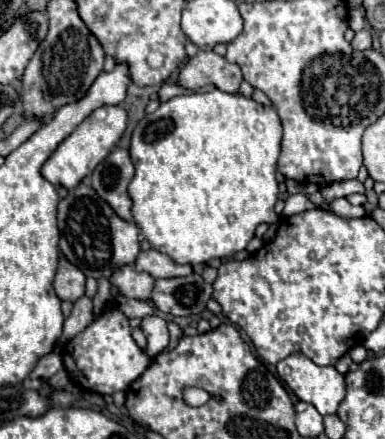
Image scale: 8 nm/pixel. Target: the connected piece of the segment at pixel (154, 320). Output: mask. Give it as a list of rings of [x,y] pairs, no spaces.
[[[148,316],[148,318],[142,320],[142,332],[144,332],[146,338],[148,338],[146,354],[150,354],[152,358],[158,356],[162,350],[168,348],[170,334],[168,334],[166,320],[162,320],[162,318],[158,318],[158,316]]]

